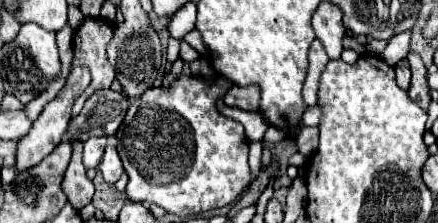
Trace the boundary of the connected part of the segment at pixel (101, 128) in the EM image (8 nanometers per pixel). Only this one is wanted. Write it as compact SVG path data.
M101 89L95 91L83 105L81 115L71 119L67 139L87 141L93 135L115 135L125 119L131 101L123 91Z

